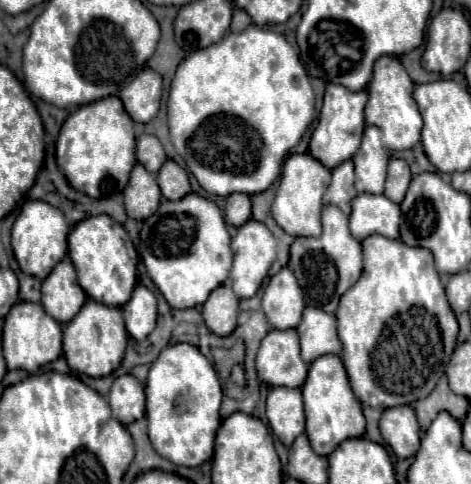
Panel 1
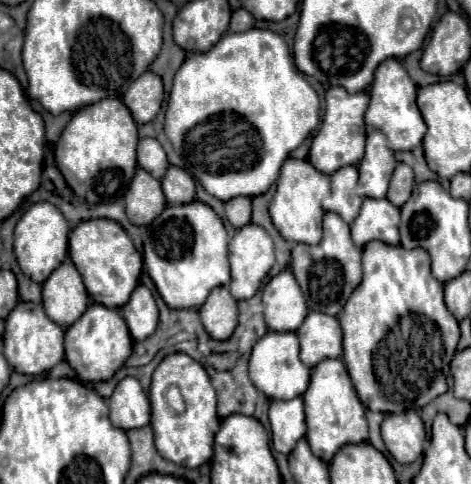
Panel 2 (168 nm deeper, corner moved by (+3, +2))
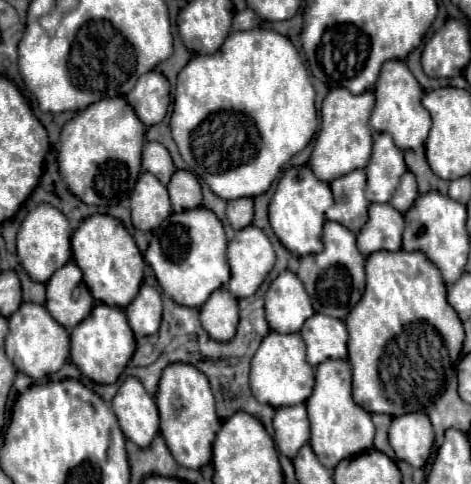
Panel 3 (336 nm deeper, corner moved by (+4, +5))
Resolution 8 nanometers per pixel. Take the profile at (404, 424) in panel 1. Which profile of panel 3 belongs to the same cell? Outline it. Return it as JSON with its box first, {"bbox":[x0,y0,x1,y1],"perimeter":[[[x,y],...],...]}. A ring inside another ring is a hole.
{"bbox":[389,413,433,467],"perimeter":[[[405,413],[403,417],[393,417],[389,427],[389,445],[393,447],[397,459],[407,461],[413,467],[423,467],[431,455],[433,447],[433,427],[425,413]]]}

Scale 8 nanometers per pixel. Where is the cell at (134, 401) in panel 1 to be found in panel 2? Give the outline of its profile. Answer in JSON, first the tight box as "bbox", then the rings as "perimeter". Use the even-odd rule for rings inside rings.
{"bbox":[108,376,150,430],"perimeter":[[[126,376],[122,382],[118,382],[114,394],[108,400],[110,406],[110,420],[120,430],[132,430],[142,428],[150,424],[150,400],[144,392],[142,384]]]}

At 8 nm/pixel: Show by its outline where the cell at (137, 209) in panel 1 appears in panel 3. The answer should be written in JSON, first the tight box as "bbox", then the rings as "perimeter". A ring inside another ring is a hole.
{"bbox":[131,171,171,231],"perimeter":[[[143,171],[131,193],[131,221],[141,231],[151,231],[171,213],[167,187],[151,173]]]}

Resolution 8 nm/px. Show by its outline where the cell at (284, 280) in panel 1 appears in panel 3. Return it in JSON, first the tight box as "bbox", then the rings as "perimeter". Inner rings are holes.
{"bbox":[265,271,315,333],"perimeter":[[[283,271],[267,289],[265,313],[273,331],[299,333],[303,321],[315,311],[299,277],[291,271]]]}

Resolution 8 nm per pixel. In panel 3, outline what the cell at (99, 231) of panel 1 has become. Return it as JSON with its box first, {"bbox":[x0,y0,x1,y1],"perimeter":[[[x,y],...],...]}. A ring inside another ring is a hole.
{"bbox":[71,215,145,307],"perimeter":[[[91,215],[87,217],[71,237],[73,259],[83,271],[83,281],[91,289],[91,295],[97,301],[103,301],[111,307],[127,307],[143,281],[145,261],[137,249],[133,237],[121,225],[121,221],[109,215]]]}

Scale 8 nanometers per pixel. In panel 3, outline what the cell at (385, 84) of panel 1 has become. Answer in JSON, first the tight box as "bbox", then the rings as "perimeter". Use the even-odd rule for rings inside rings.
{"bbox":[369,61,431,149],"perimeter":[[[385,61],[379,73],[379,81],[375,83],[375,107],[369,117],[369,125],[375,131],[387,131],[399,149],[417,149],[425,143],[427,133],[431,129],[431,115],[421,105],[423,89],[407,69],[405,61]]]}

